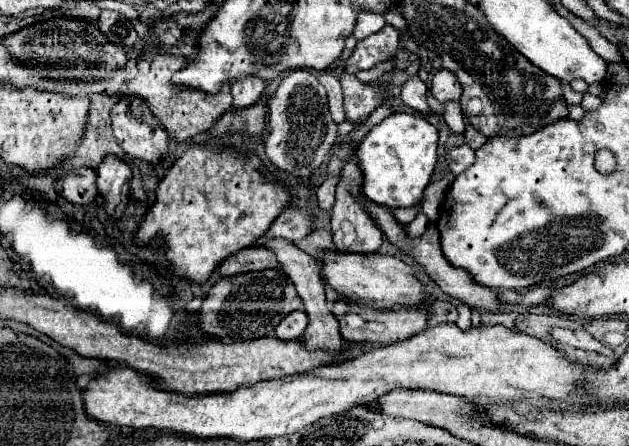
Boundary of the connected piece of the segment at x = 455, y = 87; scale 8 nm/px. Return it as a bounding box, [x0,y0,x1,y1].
[430,69,462,101]

